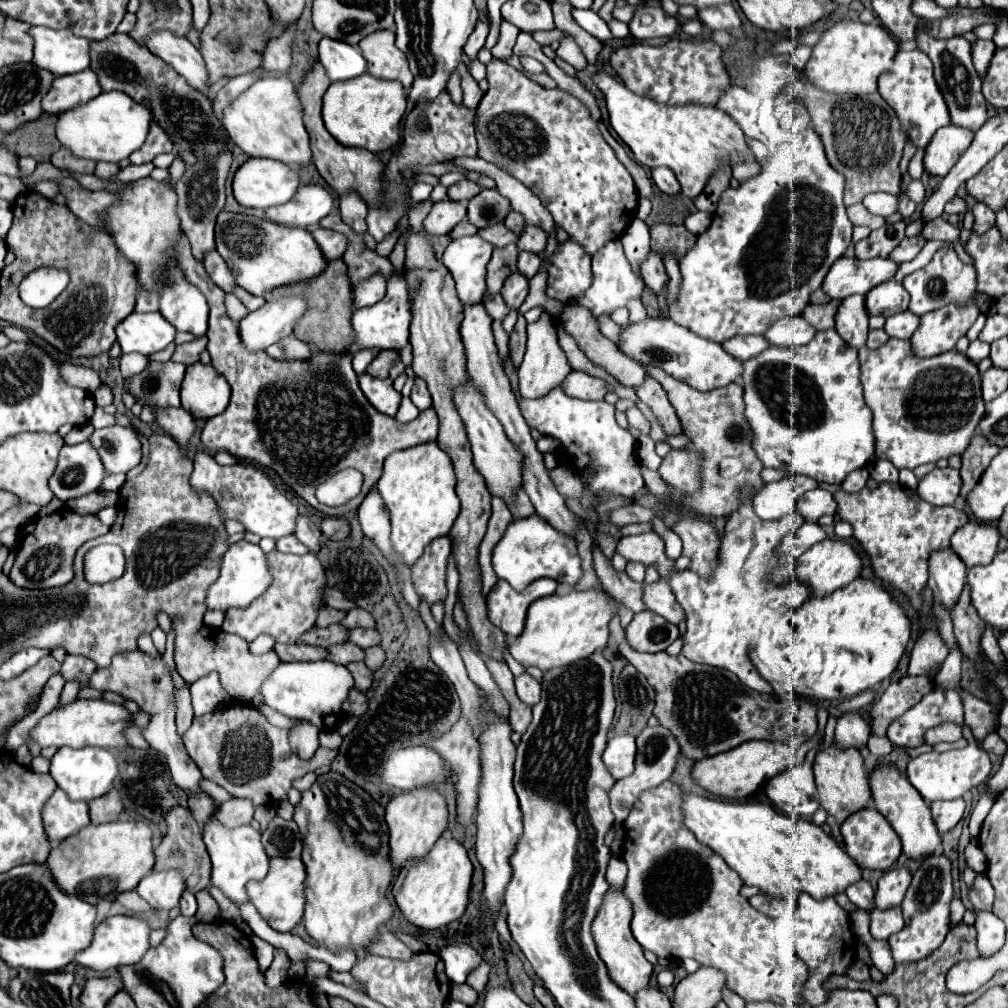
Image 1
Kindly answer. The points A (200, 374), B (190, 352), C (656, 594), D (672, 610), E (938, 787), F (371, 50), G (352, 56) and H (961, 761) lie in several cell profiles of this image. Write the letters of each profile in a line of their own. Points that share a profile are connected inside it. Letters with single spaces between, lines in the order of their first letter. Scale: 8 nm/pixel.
A
B
C D
E H
F
G

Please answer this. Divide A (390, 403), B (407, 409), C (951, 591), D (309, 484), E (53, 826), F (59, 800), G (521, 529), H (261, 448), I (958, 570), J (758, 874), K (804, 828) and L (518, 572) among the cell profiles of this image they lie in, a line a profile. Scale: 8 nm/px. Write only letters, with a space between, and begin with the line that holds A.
A
B
C I
D H
E F
G L
J K

